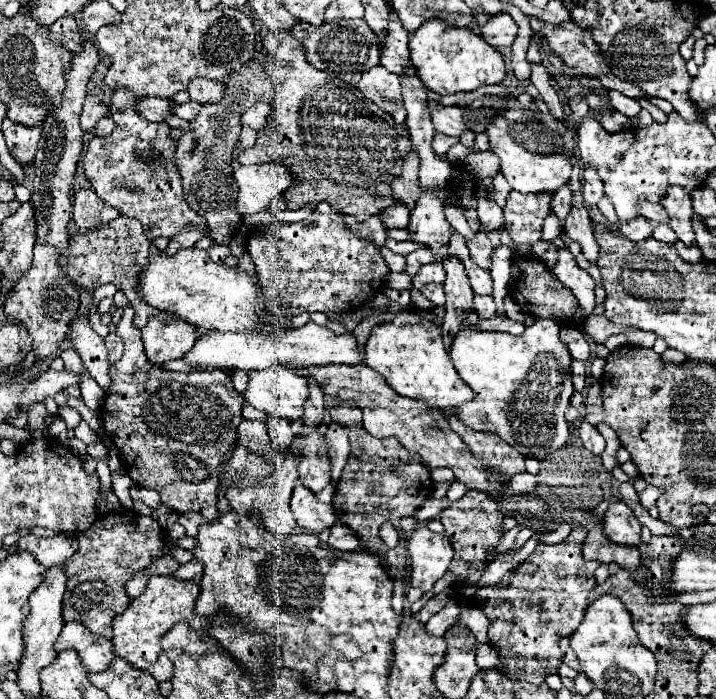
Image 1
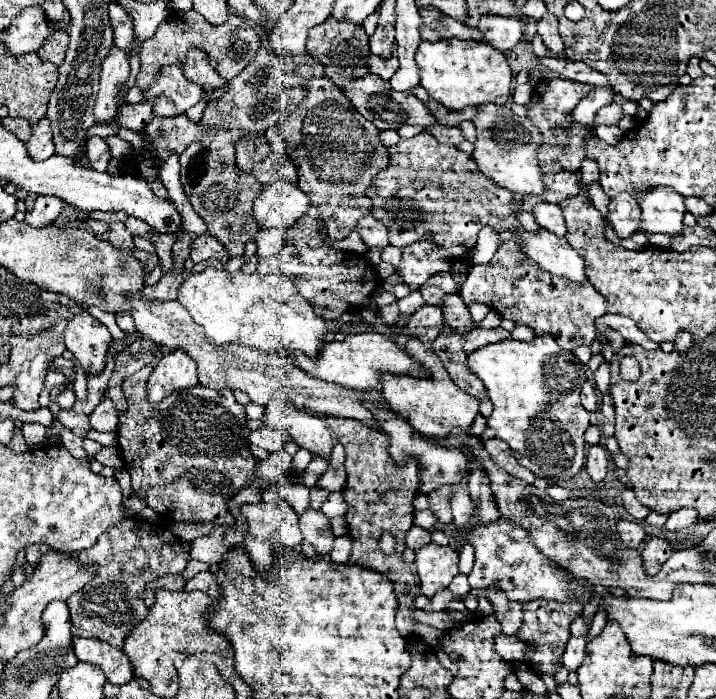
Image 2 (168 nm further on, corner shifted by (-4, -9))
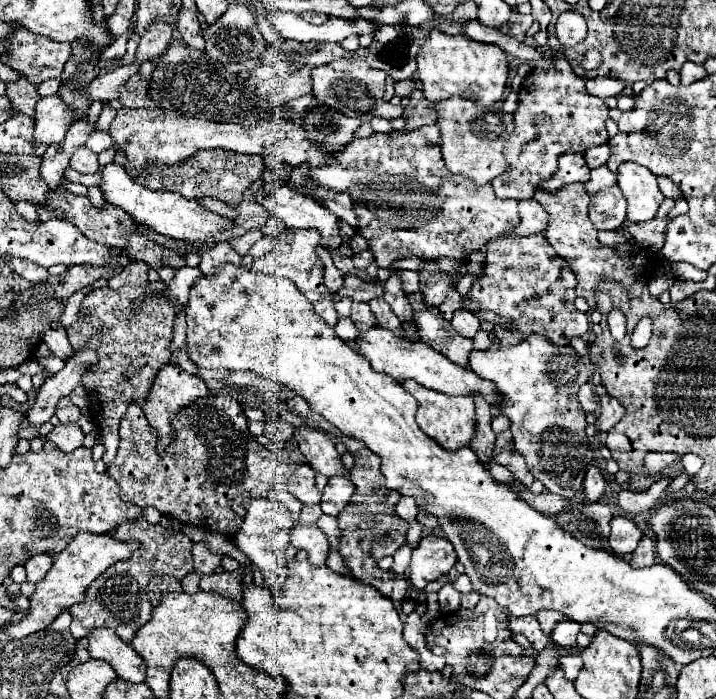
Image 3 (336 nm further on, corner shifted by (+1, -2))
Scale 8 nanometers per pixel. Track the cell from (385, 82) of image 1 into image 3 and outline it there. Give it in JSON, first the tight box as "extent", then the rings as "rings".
{"extent":[313,60,403,120],"rings":[[[337,60],[331,64],[323,64],[313,70],[313,96],[319,102],[329,104],[335,110],[341,110],[343,114],[359,120],[371,120],[373,116],[381,116],[387,120],[403,116],[403,106],[393,106],[389,100],[385,100],[385,88],[387,88],[387,74],[383,70],[369,68],[369,64],[363,62],[347,62]]]}

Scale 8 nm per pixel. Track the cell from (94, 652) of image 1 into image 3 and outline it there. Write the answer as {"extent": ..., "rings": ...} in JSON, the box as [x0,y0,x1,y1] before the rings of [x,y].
{"extent":[87,628,145,682],"rings":[[[95,628],[87,636],[89,646],[87,652],[91,658],[99,658],[111,664],[115,674],[127,682],[143,682],[145,680],[145,664],[141,656],[127,642],[119,640],[119,636],[111,628]]]}

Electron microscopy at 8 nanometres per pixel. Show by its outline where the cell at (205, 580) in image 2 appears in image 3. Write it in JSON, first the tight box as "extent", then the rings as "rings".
{"extent":[199,572,241,600],"rings":[[[221,572],[221,574],[203,574],[199,582],[201,590],[207,592],[217,592],[219,596],[231,598],[231,600],[241,600],[241,572]]]}

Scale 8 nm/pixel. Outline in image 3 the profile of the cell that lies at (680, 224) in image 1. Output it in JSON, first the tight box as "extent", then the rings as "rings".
{"extent":[617,164,665,222],"rings":[[[621,164],[617,184],[627,198],[627,220],[647,222],[657,216],[661,202],[665,200],[659,190],[657,176],[639,164]]]}

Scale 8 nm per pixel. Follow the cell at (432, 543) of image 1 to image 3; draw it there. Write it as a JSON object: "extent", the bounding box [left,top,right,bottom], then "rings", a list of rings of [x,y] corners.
{"extent":[411,534,457,590],"rings":[[[433,534],[421,538],[417,548],[413,548],[411,556],[411,584],[417,590],[423,590],[431,580],[447,574],[457,562],[457,554],[453,544],[447,538],[437,538]]]}

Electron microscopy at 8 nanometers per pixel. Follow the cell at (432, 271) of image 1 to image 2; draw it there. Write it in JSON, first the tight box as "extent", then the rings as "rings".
{"extent":[444,295,476,331],"rings":[[[446,295],[444,297],[444,321],[454,329],[454,331],[472,331],[476,323],[472,321],[472,315],[468,307],[462,303],[460,295]]]}

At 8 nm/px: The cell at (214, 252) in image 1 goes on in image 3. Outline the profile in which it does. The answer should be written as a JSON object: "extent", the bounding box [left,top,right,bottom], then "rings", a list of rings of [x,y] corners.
{"extent":[67,266,201,440],"rings":[[[183,266],[183,268],[179,268],[175,278],[167,284],[167,296],[163,296],[163,300],[145,302],[143,308],[137,310],[137,314],[133,314],[135,312],[133,304],[139,304],[135,300],[143,300],[143,290],[145,290],[143,286],[141,288],[123,288],[121,292],[113,292],[109,288],[101,288],[101,290],[91,292],[89,296],[85,296],[85,300],[81,304],[81,310],[79,310],[77,322],[73,322],[71,328],[67,328],[67,338],[69,338],[71,346],[73,346],[73,350],[77,352],[79,348],[83,348],[83,344],[86,344],[98,329],[105,331],[103,340],[99,344],[99,364],[93,370],[89,370],[89,374],[81,380],[81,386],[89,388],[87,394],[89,394],[91,406],[93,406],[93,424],[97,426],[97,430],[101,434],[101,440],[103,440],[103,430],[105,428],[117,428],[117,432],[119,432],[119,420],[123,418],[129,402],[135,400],[135,402],[143,404],[143,400],[147,396],[147,388],[151,388],[151,380],[153,380],[155,372],[163,364],[169,362],[169,358],[171,358],[171,332],[173,332],[173,322],[175,322],[175,316],[173,316],[173,310],[169,306],[169,300],[177,298],[177,302],[181,306],[185,306],[187,296],[189,296],[189,288],[199,276],[201,276],[199,266],[195,266],[195,268]]]}

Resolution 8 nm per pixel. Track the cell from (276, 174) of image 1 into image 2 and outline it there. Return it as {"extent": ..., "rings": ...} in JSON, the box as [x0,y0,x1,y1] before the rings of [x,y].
{"extent":[254,181,312,229],"rings":[[[278,181],[264,189],[254,203],[254,219],[258,227],[280,227],[290,229],[312,205],[310,197],[294,183]]]}

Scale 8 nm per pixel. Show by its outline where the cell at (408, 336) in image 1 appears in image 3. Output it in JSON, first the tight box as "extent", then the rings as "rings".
{"extent":[401,380,475,450],"rings":[[[405,380],[405,382],[401,382],[401,386],[405,392],[409,392],[417,400],[417,404],[419,404],[417,424],[427,436],[437,440],[447,450],[455,450],[455,448],[467,446],[471,442],[473,426],[475,426],[475,406],[473,406],[471,396],[441,394],[441,392],[435,392],[435,390],[429,390],[429,388],[417,384],[415,380]]]}

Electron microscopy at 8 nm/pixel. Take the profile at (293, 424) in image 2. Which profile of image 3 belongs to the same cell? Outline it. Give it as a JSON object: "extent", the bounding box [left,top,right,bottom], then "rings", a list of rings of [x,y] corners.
{"extent":[293,426,345,478],"rings":[[[297,426],[293,436],[297,440],[299,450],[303,452],[303,456],[307,458],[307,462],[313,470],[317,470],[319,474],[323,474],[327,478],[345,474],[341,456],[337,454],[333,440],[325,432],[315,430],[311,426]]]}

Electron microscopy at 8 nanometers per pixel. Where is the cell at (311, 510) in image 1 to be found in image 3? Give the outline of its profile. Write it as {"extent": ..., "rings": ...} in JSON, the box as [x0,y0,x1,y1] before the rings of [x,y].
{"extent":[291,524,329,566],"rings":[[[297,524],[291,530],[291,544],[309,552],[309,562],[323,566],[329,552],[327,534],[317,524]]]}

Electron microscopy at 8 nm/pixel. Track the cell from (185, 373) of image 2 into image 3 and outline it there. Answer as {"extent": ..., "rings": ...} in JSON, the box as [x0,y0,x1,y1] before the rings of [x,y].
{"extent":[143,364,207,450],"rings":[[[165,364],[163,368],[159,368],[159,372],[155,374],[155,380],[153,380],[153,384],[151,384],[151,390],[149,390],[149,394],[147,394],[147,398],[145,398],[145,404],[143,404],[143,412],[145,412],[145,416],[147,416],[147,420],[149,420],[149,424],[157,430],[157,434],[159,434],[159,444],[157,444],[157,448],[159,450],[163,450],[163,448],[167,448],[167,444],[173,440],[173,430],[171,430],[171,416],[175,414],[175,412],[179,412],[183,406],[187,406],[187,404],[191,404],[191,400],[195,400],[195,398],[199,398],[199,396],[205,396],[207,394],[207,386],[205,386],[205,382],[199,378],[199,376],[193,376],[193,374],[189,374],[189,372],[185,372],[181,366],[177,366],[177,364]]]}

